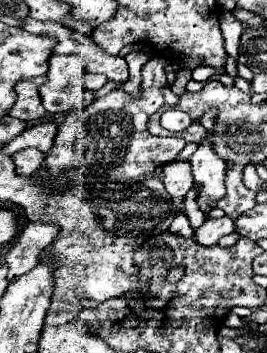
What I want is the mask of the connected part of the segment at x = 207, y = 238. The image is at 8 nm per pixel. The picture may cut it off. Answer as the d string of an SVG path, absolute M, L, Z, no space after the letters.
M228 216L218 219L208 219L199 228L194 229L193 239L198 244L212 246L218 243L220 237L235 231L235 223Z

